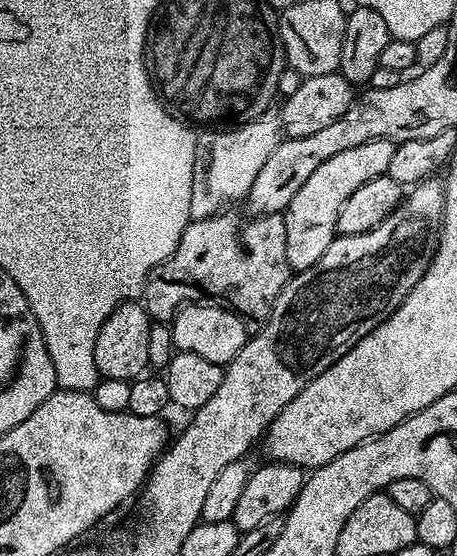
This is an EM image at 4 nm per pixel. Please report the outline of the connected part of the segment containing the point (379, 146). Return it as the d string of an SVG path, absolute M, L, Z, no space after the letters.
M389 139L365 141L365 145L357 145L353 149L345 149L345 153L337 153L337 157L329 157L329 161L325 161L325 165L317 168L309 181L297 189L285 212L287 259L292 272L309 269L325 253L325 249L336 239L335 226L341 205L362 183L387 174L387 166L394 152L395 144Z

